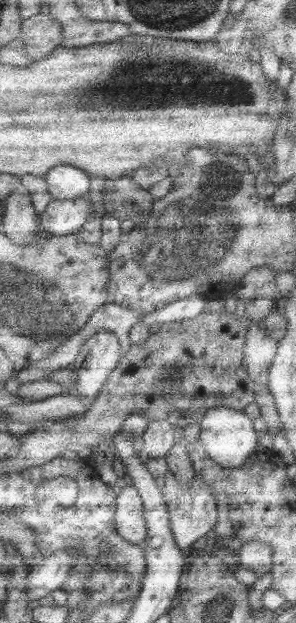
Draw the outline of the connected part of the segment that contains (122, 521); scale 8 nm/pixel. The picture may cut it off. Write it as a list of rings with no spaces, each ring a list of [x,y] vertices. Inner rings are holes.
[[[135,485],[121,489],[117,499],[117,531],[133,545],[147,543],[149,527],[145,519],[145,501]]]

